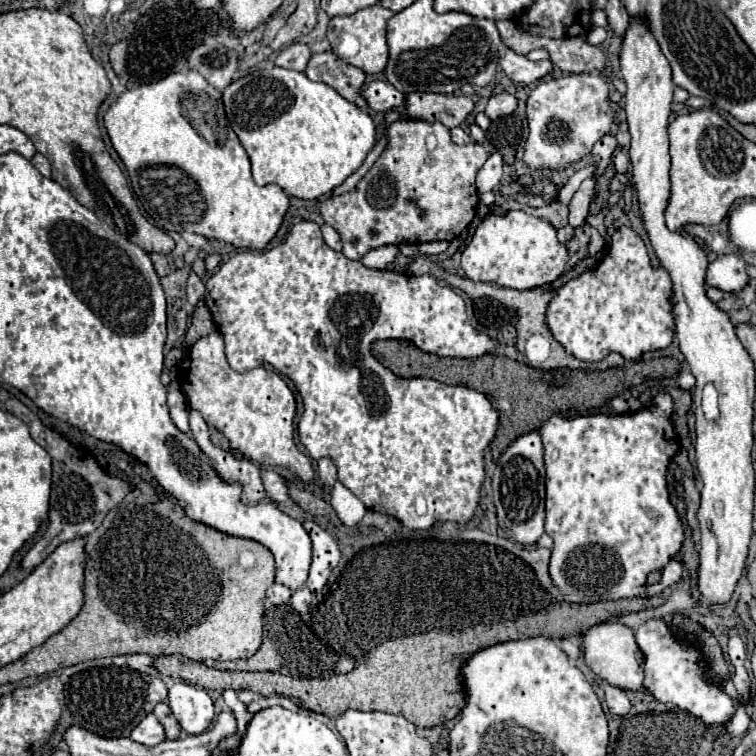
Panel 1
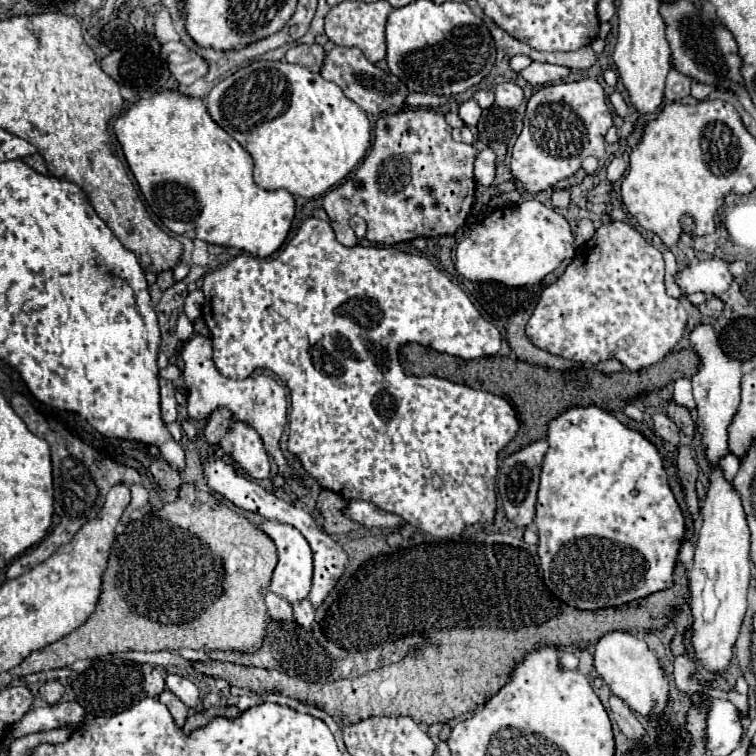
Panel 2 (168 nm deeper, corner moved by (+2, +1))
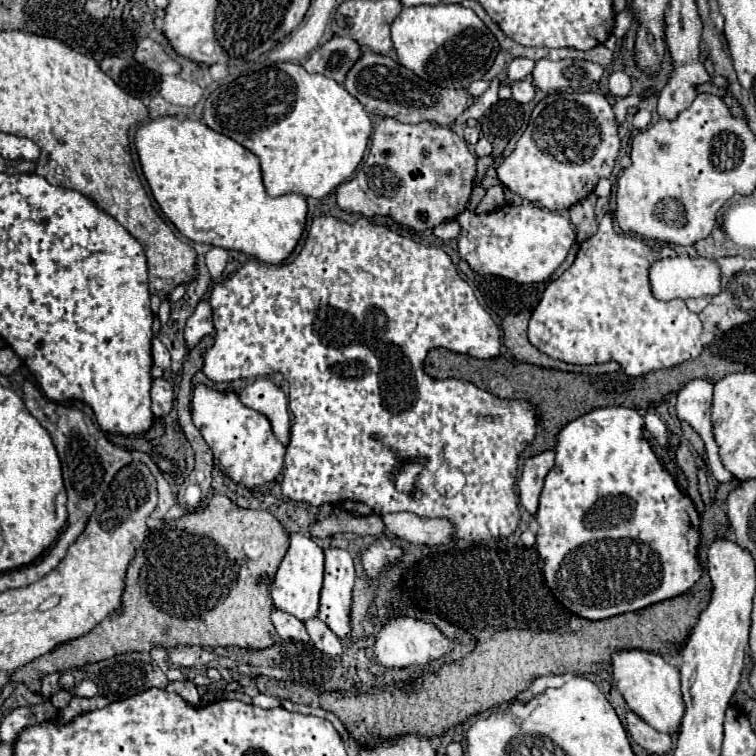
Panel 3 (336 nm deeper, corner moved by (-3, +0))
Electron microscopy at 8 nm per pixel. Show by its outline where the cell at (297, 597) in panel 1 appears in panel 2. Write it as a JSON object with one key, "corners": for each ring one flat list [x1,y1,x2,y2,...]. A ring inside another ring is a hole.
{"corners":[[302,599,300,603,294,605,294,619,298,625,302,625,306,629,314,623,314,607,308,599]]}

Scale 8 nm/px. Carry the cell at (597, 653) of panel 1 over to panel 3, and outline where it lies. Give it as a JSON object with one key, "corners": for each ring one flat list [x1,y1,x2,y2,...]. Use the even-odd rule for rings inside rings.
{"corners":[[639,648,629,650,615,650,611,656,611,674,615,680,617,690,623,694,627,706,641,716,649,726,659,732,673,734,677,732,681,718,685,714,683,698,681,698,681,682,679,670,665,662,659,654,645,652]]}

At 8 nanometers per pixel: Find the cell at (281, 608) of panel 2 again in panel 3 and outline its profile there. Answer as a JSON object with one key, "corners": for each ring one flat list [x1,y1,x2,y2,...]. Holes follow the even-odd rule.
{"corners":[[275,608,273,614,271,614,271,620,273,620,273,626,275,626,277,634,283,640,301,640,301,642,309,640,305,624,299,618,295,618,295,616,291,616,291,614]]}

